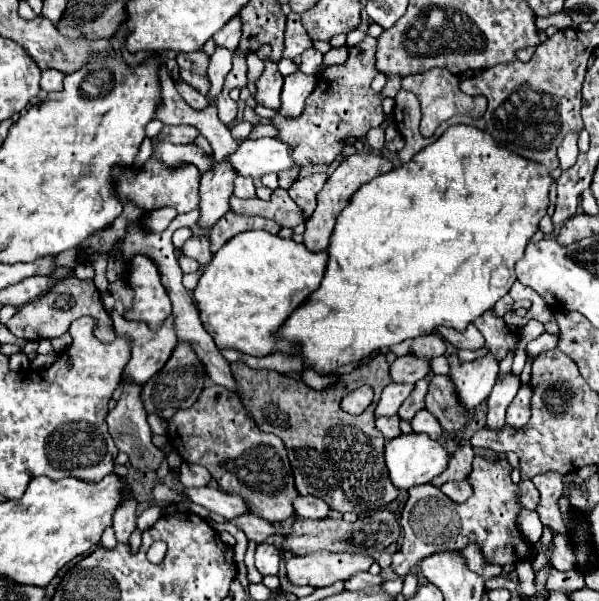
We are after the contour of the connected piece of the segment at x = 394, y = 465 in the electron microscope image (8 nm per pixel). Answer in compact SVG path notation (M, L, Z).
M416 432L406 434L406 436L402 434L398 438L388 440L386 448L384 448L384 458L386 458L386 468L390 472L390 480L400 490L428 484L434 476L438 476L442 470L446 470L446 464L448 464L446 450L436 440L428 438L426 434L416 434Z

